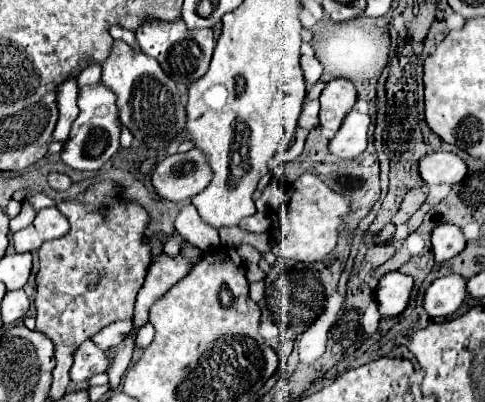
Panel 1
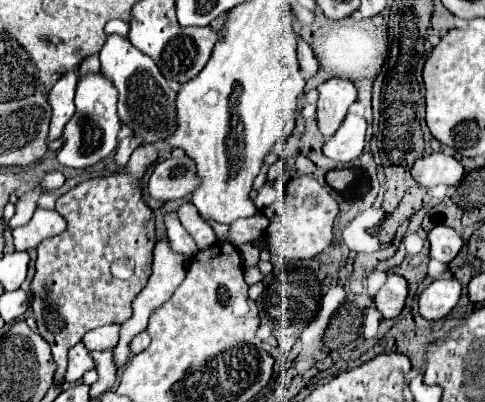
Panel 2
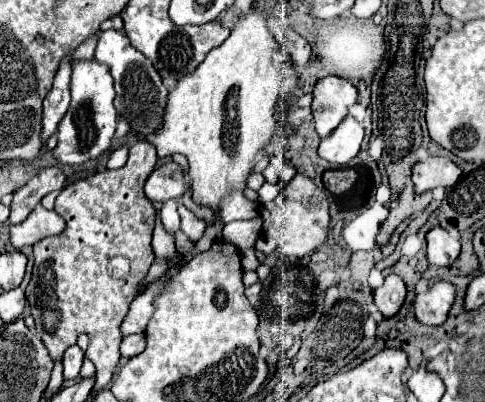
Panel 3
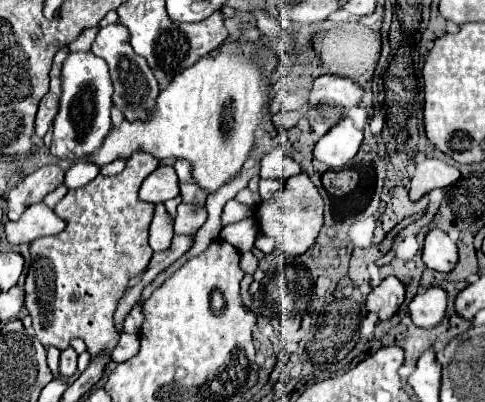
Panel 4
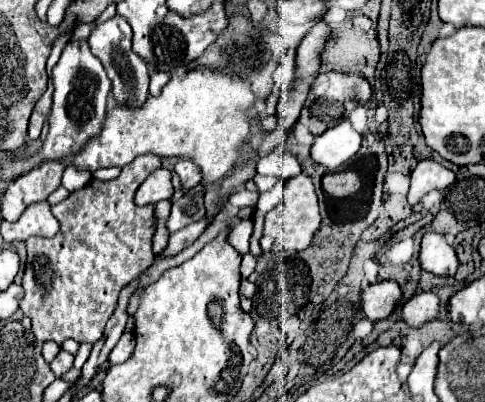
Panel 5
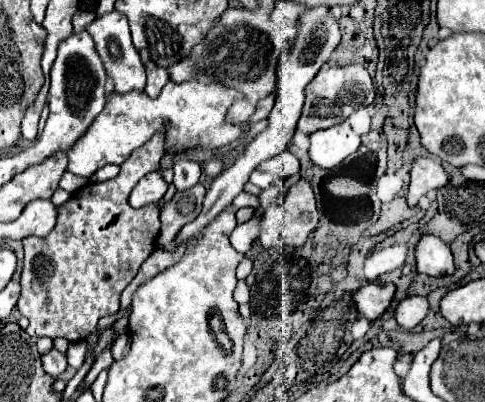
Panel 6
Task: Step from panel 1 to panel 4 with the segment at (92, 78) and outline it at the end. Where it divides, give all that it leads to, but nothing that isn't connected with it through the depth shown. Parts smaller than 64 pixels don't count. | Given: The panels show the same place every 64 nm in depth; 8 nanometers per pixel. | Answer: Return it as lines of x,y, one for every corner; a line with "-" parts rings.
98,26
96,28
86,28
86,32
82,32
74,42
72,42
72,52
88,52
92,40
98,34

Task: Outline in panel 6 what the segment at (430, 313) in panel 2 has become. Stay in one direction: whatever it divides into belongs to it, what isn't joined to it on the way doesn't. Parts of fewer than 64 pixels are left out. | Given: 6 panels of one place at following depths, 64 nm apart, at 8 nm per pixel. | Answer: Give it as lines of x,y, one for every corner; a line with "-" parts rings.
410,296
396,306
394,320
400,328
412,330
426,318
426,314
428,314
428,300
424,296

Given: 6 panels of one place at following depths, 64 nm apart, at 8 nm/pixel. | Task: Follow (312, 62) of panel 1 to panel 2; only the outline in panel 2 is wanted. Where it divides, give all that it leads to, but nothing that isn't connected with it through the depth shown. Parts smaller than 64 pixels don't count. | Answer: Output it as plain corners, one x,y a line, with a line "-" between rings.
298,38
298,64
300,64
300,70
306,78
310,78
318,72
318,62
312,54
312,48
302,38

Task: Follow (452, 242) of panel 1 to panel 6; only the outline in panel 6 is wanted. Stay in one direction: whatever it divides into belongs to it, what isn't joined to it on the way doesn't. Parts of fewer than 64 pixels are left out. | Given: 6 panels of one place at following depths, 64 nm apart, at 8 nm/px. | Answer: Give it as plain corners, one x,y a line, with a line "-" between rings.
432,234
422,236
416,246
416,270
420,274
428,274
434,278
452,274
454,258
452,258
448,244

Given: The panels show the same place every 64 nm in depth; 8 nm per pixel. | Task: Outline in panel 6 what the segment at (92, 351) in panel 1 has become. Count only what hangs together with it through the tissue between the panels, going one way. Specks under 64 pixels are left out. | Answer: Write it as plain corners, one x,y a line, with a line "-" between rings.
48,350
44,356
42,356
42,366
44,366
44,372
50,374
50,376
60,376
64,370
66,370
66,356
58,350

